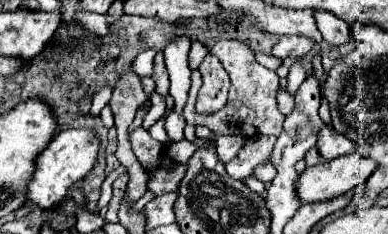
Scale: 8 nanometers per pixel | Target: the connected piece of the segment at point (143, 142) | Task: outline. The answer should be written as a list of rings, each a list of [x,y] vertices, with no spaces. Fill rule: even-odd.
[[[137,127],[131,131],[129,135],[131,139],[131,147],[133,147],[133,153],[135,157],[139,159],[139,163],[143,167],[147,167],[147,171],[153,171],[157,161],[161,159],[163,155],[163,145],[159,141],[155,141],[147,129],[143,127]]]

